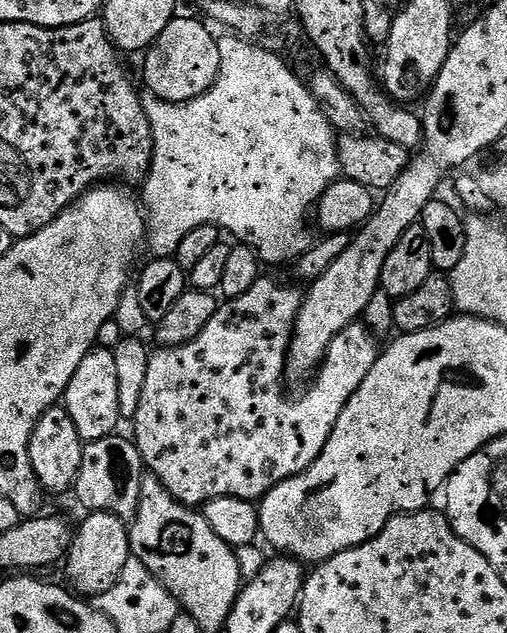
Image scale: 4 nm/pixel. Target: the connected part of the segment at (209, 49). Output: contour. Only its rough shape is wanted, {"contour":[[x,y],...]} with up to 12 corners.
{"contour":[[177,16],[146,51],[146,89],[192,102],[219,78],[221,52]]}

